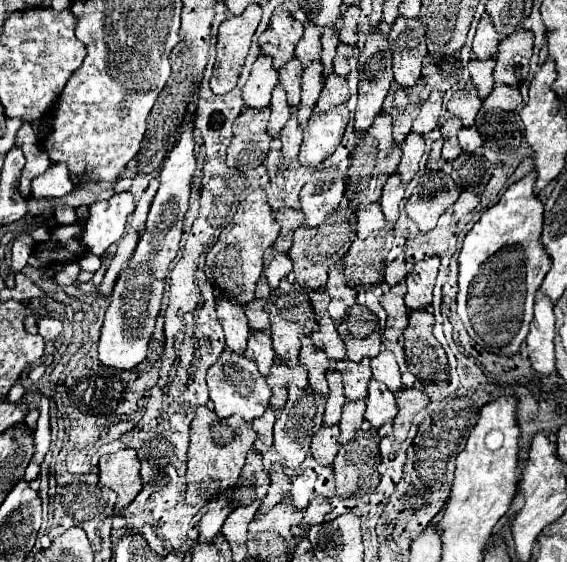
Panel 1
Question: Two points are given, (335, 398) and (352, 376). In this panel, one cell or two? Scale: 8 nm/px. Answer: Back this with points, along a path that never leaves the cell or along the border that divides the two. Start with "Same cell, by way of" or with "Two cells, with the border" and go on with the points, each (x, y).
Two cells, with the border (334, 367), (341, 374), (344, 396), (346, 401)

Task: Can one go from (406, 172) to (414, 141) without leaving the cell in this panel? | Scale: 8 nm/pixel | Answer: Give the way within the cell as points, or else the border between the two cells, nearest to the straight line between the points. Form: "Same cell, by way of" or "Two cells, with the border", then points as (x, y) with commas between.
Same cell, by way of (406, 157)

